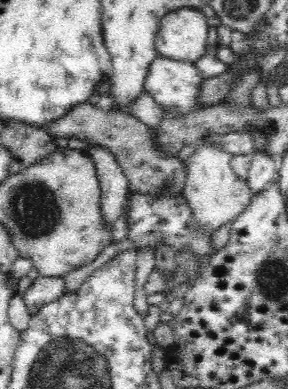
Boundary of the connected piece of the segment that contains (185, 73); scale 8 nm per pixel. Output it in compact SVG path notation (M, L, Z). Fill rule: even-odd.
M157 53L148 64L144 90L161 105L161 110L171 109L177 113L184 113L189 109L203 107L195 103L195 96L199 94L201 82L203 78L194 63L170 59Z

